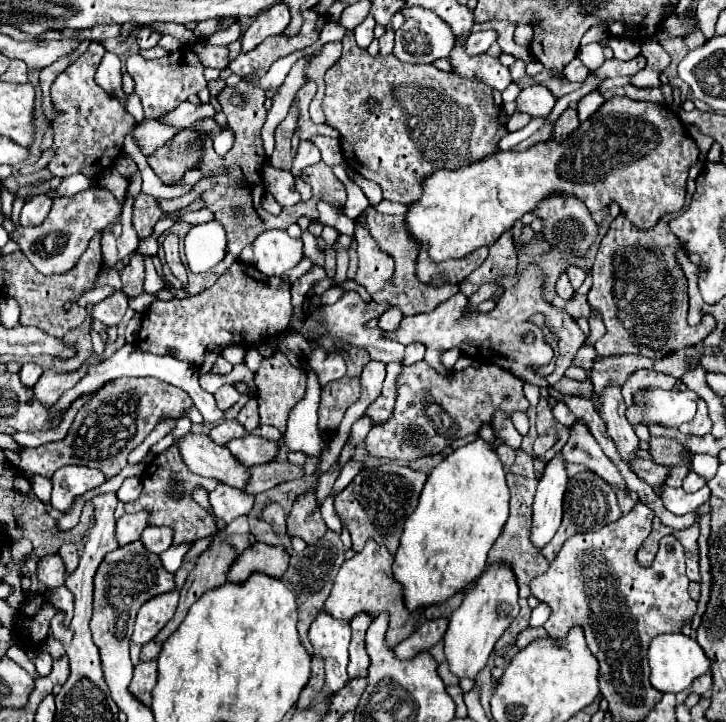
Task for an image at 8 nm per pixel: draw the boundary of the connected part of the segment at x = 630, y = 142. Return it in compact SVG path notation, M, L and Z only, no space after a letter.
M613 96L609 100L603 102L603 106L591 116L587 118L585 122L581 122L581 126L571 132L563 142L555 142L555 140L547 140L547 142L539 142L523 152L517 152L517 150L505 150L505 152L495 152L475 164L469 164L469 166L463 166L463 168L457 168L457 170L449 170L449 168L443 168L443 170L435 170L425 182L423 182L423 196L411 204L409 212L405 214L407 216L407 230L411 232L411 236L415 236L415 240L421 242L421 248L427 248L429 250L429 256L435 260L435 262L441 262L441 260L451 260L451 258L463 258L467 254L471 254L473 250L477 250L479 246L491 246L499 240L499 236L507 230L513 228L513 224L527 212L533 212L541 200L549 198L551 194L561 194L561 196L577 196L587 208L589 212L599 212L603 208L609 208L611 204L619 204L621 212L627 216L627 220L637 226L639 230L649 230L653 228L665 214L673 214L673 212L679 212L683 208L683 202L685 202L685 182L687 182L687 172L689 168L697 162L699 158L699 150L697 150L697 144L695 140L689 136L685 124L681 124L679 116L669 108L669 106L663 106L663 104L655 104L655 102L637 102L637 100L631 100L627 96Z

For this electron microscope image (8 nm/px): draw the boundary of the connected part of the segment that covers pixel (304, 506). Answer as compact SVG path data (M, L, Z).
M315 494L299 496L293 504L293 510L287 518L287 534L299 536L305 540L305 544L315 544L323 534L327 532L327 526L321 518Z

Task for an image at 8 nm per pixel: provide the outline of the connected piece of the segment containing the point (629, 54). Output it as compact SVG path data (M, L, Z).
M611 37L608 39L608 46L611 46L615 58L622 61L629 61L640 54L641 42L636 40L635 43L635 40Z

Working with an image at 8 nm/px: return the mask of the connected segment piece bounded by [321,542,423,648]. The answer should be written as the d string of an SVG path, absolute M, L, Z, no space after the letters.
M371 542L365 544L365 548L355 554L351 560L345 560L339 574L335 576L333 588L329 598L325 600L321 612L337 618L337 620L353 620L357 614L365 612L369 616L377 616L381 612L389 614L389 628L387 628L387 648L395 648L401 640L405 640L413 632L413 624L421 618L419 612L407 612L403 608L403 590L399 584L395 584L391 576L391 552L387 552L383 546Z

